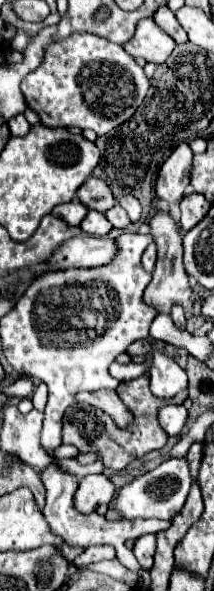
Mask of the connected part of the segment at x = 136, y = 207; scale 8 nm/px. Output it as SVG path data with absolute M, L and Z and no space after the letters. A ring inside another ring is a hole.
M123 195L123 197L119 199L119 203L121 203L123 209L129 213L131 223L135 223L135 221L141 219L141 203L137 201L135 195Z

